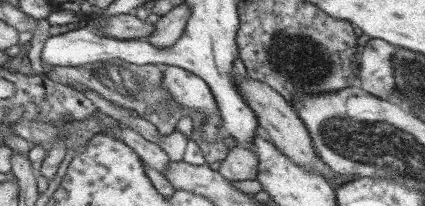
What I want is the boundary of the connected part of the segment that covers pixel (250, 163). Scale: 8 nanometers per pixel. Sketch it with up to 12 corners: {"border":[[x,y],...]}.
{"border":[[236,145],[220,163],[230,181],[257,179],[256,152]]}

